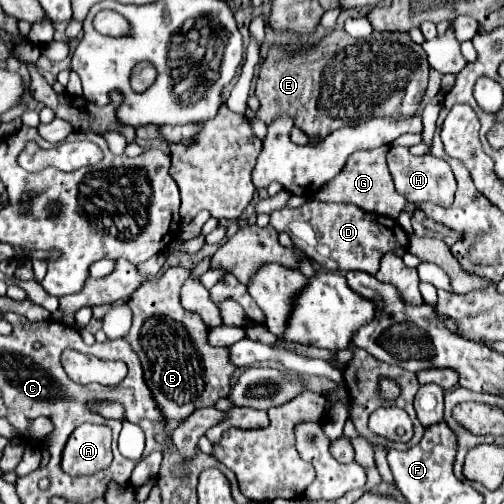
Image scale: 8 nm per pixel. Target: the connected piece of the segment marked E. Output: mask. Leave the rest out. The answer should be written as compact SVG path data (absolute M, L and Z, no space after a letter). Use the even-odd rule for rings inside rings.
M334 30L330 32L320 44L316 44L312 50L306 50L306 52L300 52L300 54L288 54L286 50L276 50L272 48L266 56L266 62L262 64L260 72L258 72L258 80L256 80L256 96L260 100L260 110L256 112L256 118L260 118L266 126L274 122L276 116L284 116L288 114L296 128L300 128L306 136L328 136L332 134L336 128L342 128L342 126L354 126L354 124L360 124L364 122L366 118L370 116L392 116L392 118L408 118L408 116L414 116L418 106L420 106L420 100L426 92L426 84L428 84L428 72L430 72L430 66L428 66L428 60L426 60L426 52L422 50L420 44L414 44L410 40L410 36L406 32L372 32L366 40L356 40L352 38L350 34L346 34L344 30Z

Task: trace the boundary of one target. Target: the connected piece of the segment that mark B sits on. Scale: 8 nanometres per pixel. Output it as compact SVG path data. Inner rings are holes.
M168 268L160 278L142 284L126 302L134 316L132 328L128 330L124 340L138 354L144 368L144 378L148 380L148 386L152 388L156 402L160 404L160 408L164 408L164 416L168 416L168 420L172 420L174 424L184 422L194 410L214 406L220 398L226 398L230 394L230 378L236 370L236 366L230 362L230 350L210 346L208 326L204 324L204 320L196 312L190 312L180 304L180 288L188 276L188 268Z

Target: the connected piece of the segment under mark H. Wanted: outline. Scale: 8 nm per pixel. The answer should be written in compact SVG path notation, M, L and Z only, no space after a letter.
M392 146L386 154L390 174L394 178L396 190L408 200L408 202L432 202L438 206L448 208L454 202L454 192L456 192L456 180L450 170L450 166L434 156L412 156L408 148L404 146Z

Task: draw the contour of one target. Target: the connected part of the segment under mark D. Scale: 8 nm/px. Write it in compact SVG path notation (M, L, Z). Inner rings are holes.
M312 200L306 202L304 208L274 210L270 216L270 226L274 226L278 232L286 232L296 248L300 248L310 260L318 262L328 270L340 274L346 274L350 270L376 274L380 258L384 254L392 252L404 256L404 252L408 250L408 234L394 218L364 212L354 204L336 204L336 202Z

